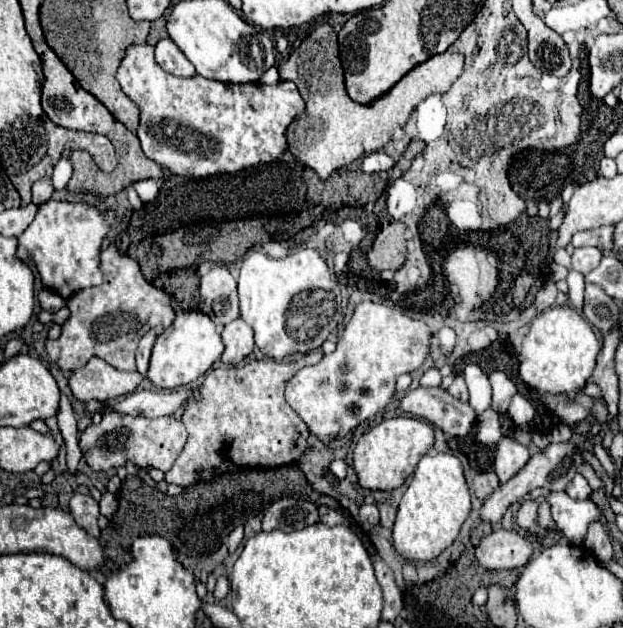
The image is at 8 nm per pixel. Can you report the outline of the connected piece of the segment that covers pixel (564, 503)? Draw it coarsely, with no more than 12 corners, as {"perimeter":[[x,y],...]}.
{"perimeter":[[564,491],[536,499],[552,505],[564,537],[582,543],[590,523],[600,521],[592,501],[574,501]]}

